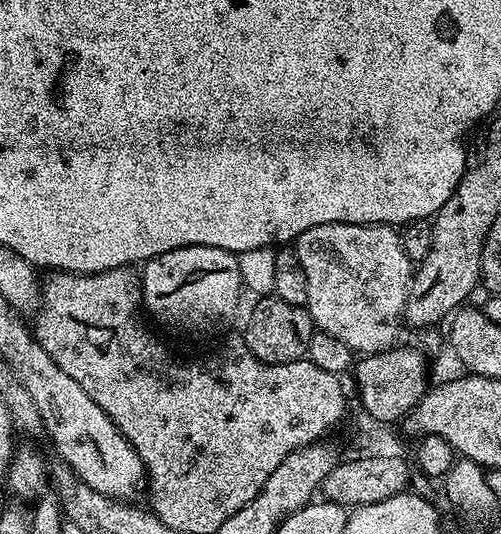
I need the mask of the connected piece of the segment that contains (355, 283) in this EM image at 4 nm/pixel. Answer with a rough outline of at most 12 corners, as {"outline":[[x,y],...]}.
{"outline":[[397,227],[296,241],[305,309],[356,354],[399,343],[412,262]]}

